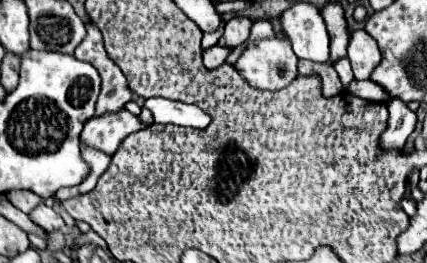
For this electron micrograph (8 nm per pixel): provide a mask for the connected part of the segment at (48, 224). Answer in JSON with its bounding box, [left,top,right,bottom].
[30,203,64,233]

